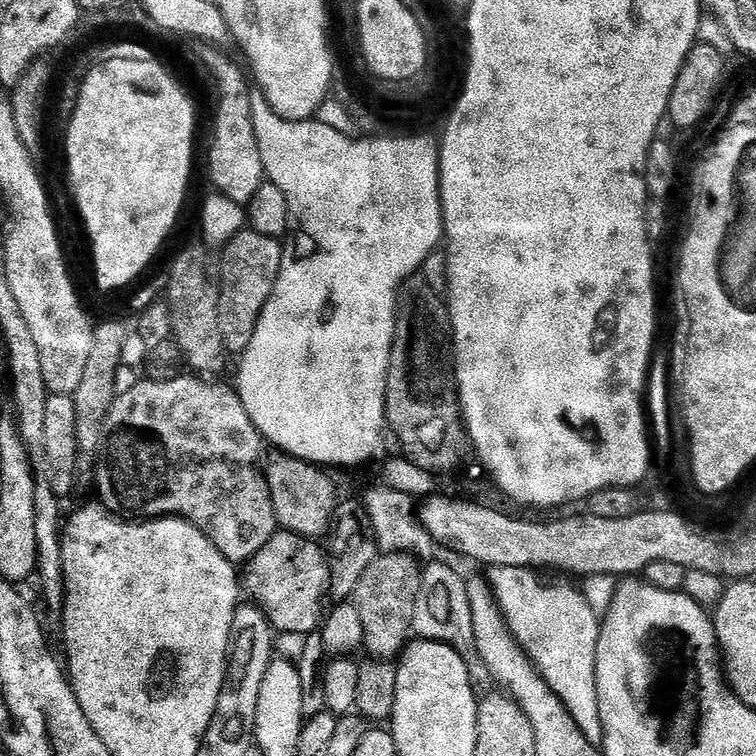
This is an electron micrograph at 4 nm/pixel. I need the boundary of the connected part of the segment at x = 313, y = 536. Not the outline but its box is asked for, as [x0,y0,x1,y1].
[266,454,338,541]

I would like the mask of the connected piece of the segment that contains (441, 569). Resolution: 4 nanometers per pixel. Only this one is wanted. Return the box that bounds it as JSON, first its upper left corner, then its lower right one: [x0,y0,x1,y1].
[412,562,497,701]

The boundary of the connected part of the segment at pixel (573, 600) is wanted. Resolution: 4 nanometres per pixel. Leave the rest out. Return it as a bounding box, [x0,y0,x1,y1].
[486,566,604,744]

